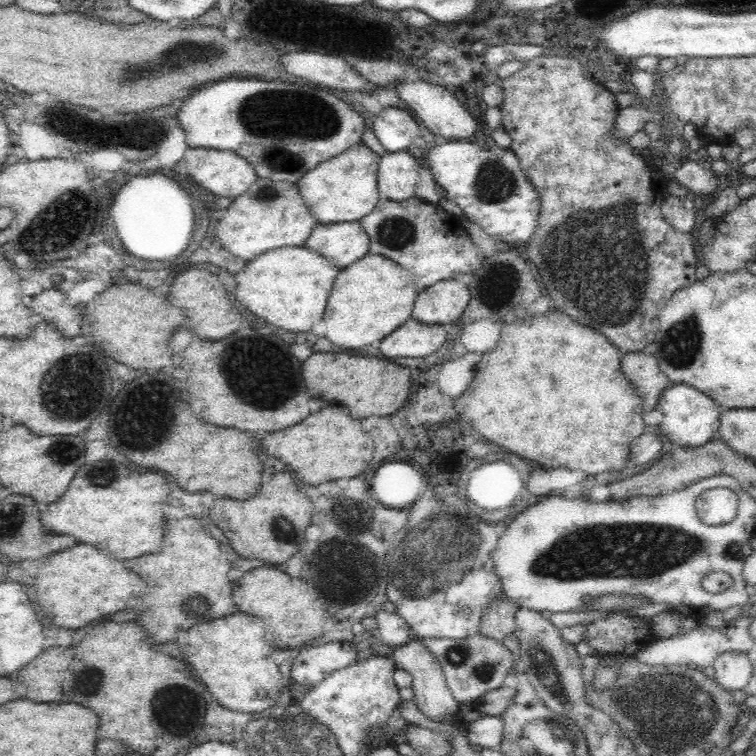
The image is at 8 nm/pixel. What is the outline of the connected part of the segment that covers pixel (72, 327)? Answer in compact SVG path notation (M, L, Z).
M45 289L34 296L32 312L44 317L44 322L51 324L65 337L74 338L81 334L82 318L76 307L66 300L66 293L60 289Z

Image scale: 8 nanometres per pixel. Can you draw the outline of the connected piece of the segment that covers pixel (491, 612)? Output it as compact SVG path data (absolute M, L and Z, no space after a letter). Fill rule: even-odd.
M502 591L485 608L479 632L502 643L506 635L512 635L516 630L515 614L520 607L518 603L510 600Z

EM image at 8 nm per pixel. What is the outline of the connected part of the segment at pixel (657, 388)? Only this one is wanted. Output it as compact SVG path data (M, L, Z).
M639 351L622 355L620 368L640 395L644 412L656 409L662 392L672 382L660 370L658 360L652 352Z

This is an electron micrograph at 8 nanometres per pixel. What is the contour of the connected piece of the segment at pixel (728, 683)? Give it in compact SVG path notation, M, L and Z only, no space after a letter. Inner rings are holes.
M728 651L719 654L713 662L715 681L726 690L742 690L753 673L746 653Z

